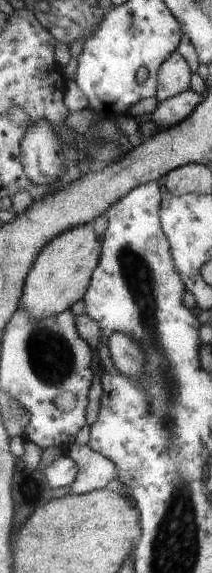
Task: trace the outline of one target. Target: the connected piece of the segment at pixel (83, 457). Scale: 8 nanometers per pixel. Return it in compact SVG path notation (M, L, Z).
M75 442L61 449L80 467L77 481L70 486L70 493L83 495L116 484L119 476L117 466L104 454L93 451L88 444L80 445Z

